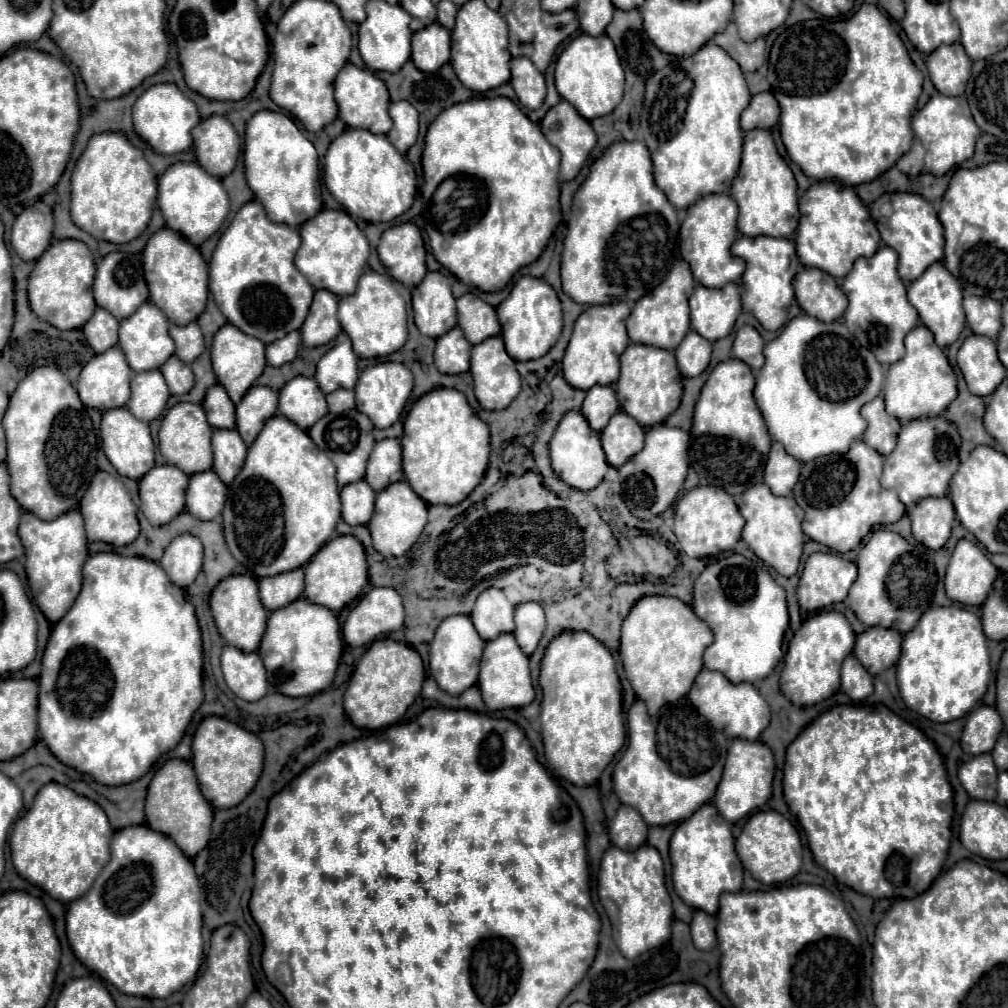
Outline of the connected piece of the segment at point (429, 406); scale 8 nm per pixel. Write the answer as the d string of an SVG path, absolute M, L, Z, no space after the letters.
M435 388L421 396L403 424L403 472L411 488L427 504L459 504L483 480L489 464L489 428L471 410L465 394L451 388Z

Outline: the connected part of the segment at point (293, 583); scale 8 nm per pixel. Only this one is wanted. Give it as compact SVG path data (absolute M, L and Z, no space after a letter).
M303 568L259 580L261 602L267 610L283 608L303 594Z

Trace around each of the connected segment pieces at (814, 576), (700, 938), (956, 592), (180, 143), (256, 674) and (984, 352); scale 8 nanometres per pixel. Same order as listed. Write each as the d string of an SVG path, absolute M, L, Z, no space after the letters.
M831 552L811 554L805 562L803 574L799 578L797 602L799 602L801 610L805 610L805 612L815 612L815 610L831 606L835 602L843 602L847 598L847 592L849 592L851 584L855 582L855 578L857 578L855 562L849 562L849 560L841 558L839 554L831 554Z
M695 910L691 922L691 938L697 950L711 950L717 944L715 938L715 916Z
M959 540L947 566L947 596L965 606L981 606L999 570L975 542Z
M155 84L147 88L133 104L135 132L153 148L157 154L179 154L193 146L191 130L201 122L197 106L189 100L175 84Z
M225 646L221 654L221 670L235 696L253 702L267 694L269 681L257 652L245 654L233 646Z
M971 334L957 352L957 364L965 376L967 388L975 396L989 396L1007 376L1007 368L997 356L995 340Z

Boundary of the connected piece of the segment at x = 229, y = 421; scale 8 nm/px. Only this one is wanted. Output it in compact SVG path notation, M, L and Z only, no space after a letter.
M219 384L211 386L207 390L207 396L203 400L203 408L207 414L207 420L213 428L233 428L233 408L235 404L229 400L225 388Z

